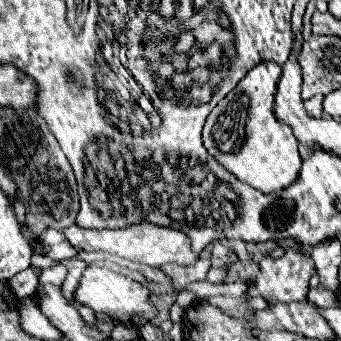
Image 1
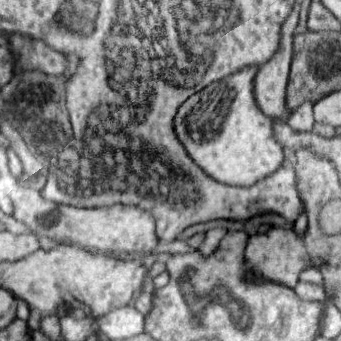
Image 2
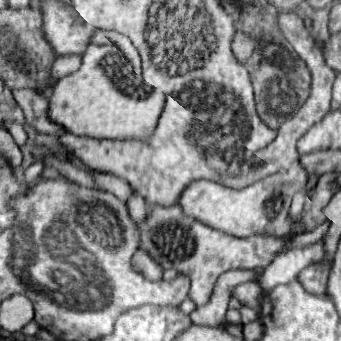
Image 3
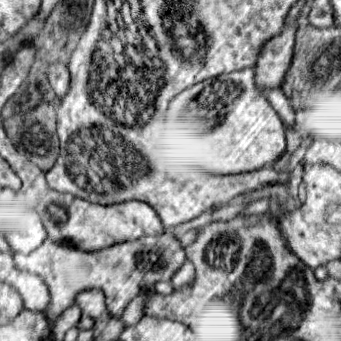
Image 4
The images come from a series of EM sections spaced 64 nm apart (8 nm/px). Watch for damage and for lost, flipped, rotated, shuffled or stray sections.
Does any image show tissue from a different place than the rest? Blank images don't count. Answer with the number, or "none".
none

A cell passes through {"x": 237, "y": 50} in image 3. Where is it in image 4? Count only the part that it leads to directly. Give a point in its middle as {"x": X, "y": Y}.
{"x": 57, "y": 75}

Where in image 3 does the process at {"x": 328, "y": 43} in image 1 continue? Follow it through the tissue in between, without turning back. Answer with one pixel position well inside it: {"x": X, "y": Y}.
{"x": 13, "y": 42}

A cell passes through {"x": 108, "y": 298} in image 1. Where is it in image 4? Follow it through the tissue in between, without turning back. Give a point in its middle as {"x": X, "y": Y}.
{"x": 123, "y": 269}

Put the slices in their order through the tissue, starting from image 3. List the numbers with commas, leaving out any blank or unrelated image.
3, 4, 2, 1

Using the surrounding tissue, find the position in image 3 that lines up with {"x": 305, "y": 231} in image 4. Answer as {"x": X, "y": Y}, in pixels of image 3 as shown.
{"x": 10, "y": 201}

